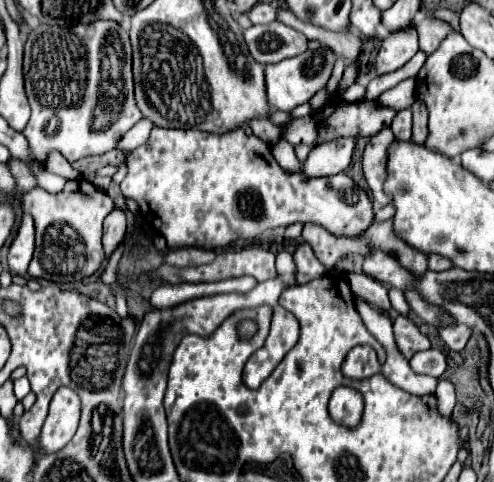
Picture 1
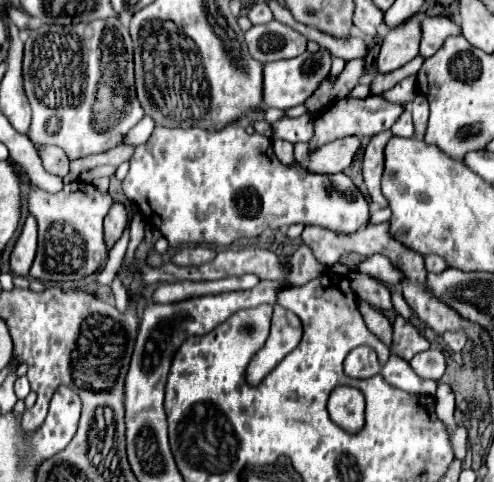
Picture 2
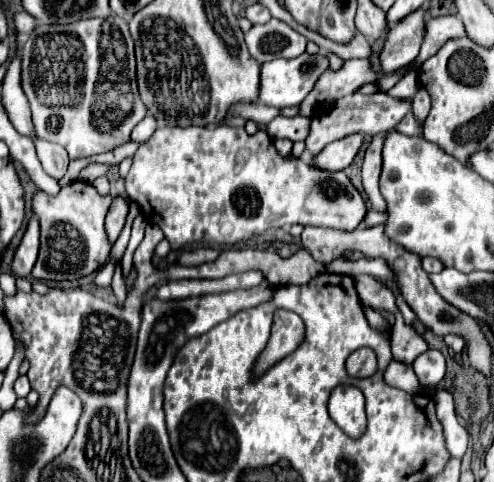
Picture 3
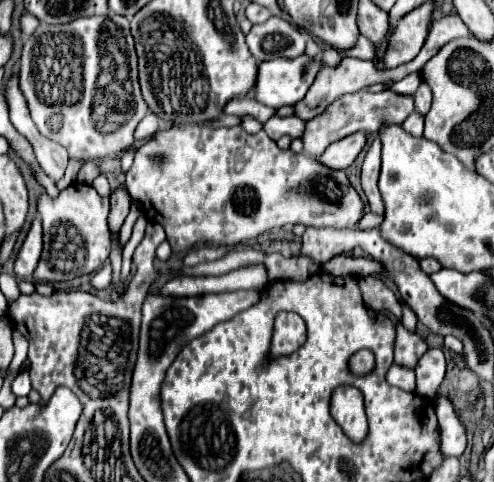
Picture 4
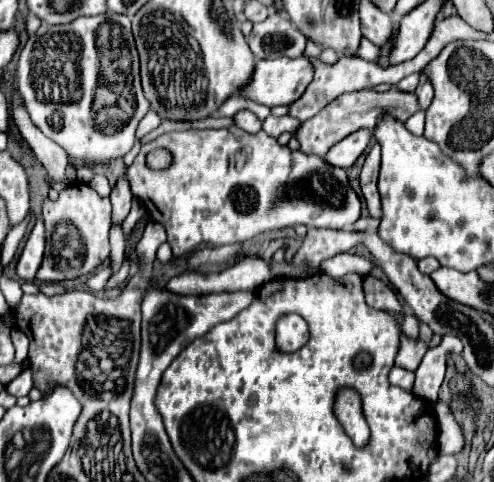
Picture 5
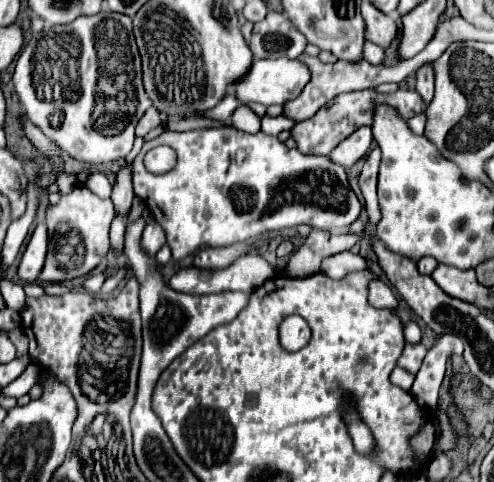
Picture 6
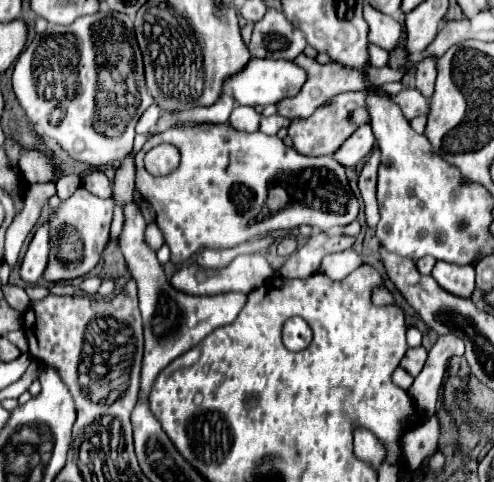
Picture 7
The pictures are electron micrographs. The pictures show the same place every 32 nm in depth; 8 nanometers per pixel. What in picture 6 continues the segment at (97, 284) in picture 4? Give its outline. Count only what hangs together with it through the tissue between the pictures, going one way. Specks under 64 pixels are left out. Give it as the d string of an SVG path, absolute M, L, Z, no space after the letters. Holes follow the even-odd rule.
M98 272L98 274L90 276L90 278L84 282L84 288L86 288L90 294L96 294L96 292L100 292L100 288L102 288L102 284L104 284L106 278L108 278L106 272Z

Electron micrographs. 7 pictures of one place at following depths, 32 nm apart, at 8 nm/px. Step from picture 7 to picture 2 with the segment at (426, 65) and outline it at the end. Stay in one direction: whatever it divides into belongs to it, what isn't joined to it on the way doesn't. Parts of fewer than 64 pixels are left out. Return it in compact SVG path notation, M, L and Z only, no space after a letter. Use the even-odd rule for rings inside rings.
M418 94L410 104L410 110L414 114L414 136L424 138L426 122L428 122L428 100L422 94Z

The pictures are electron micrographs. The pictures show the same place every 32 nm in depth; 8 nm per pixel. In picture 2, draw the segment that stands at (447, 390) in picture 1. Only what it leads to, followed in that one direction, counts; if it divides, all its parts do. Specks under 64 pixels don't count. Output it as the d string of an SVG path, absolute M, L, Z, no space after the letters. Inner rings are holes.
M444 382L438 384L438 392L436 392L436 412L442 418L450 418L454 414L454 392Z

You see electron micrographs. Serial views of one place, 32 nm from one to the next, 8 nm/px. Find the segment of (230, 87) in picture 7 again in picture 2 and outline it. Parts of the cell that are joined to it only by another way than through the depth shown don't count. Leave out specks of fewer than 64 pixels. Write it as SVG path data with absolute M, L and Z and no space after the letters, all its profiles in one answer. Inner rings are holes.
M326 50L304 52L292 59L278 60L272 64L264 64L264 102L268 108L288 110L298 104L304 104L308 96L328 78L332 66L332 54Z

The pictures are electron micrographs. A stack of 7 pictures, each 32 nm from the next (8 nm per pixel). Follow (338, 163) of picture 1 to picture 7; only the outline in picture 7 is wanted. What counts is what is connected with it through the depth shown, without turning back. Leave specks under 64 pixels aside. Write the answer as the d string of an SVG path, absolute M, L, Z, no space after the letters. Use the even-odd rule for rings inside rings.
M364 124L334 152L334 158L342 166L350 168L350 166L356 166L364 156L368 156L372 146L374 146L372 128L370 128L370 124Z

